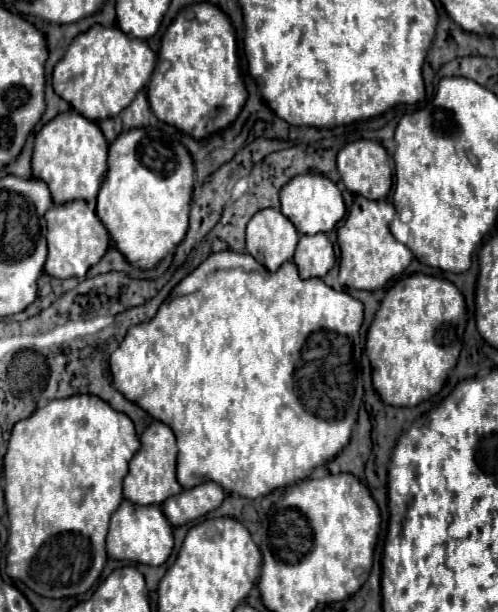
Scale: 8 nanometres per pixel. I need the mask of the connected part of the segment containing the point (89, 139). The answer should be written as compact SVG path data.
M65 111L41 127L33 149L33 177L49 185L53 201L67 203L75 199L93 201L107 173L109 143L97 123L83 117L79 111Z

